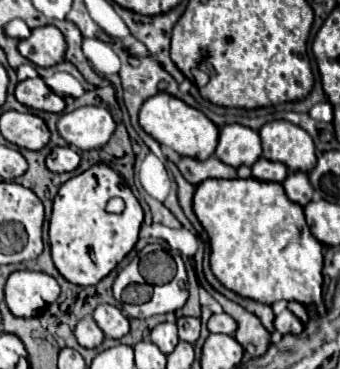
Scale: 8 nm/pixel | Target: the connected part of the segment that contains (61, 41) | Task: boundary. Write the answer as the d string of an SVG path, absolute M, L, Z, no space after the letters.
M44 25L32 29L28 39L18 43L20 53L38 67L54 67L64 59L66 53L66 39L62 31L54 25Z

